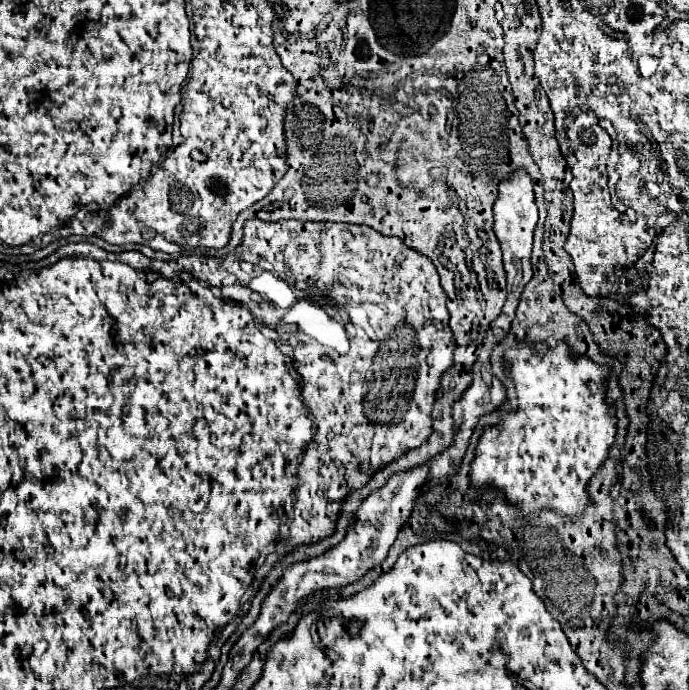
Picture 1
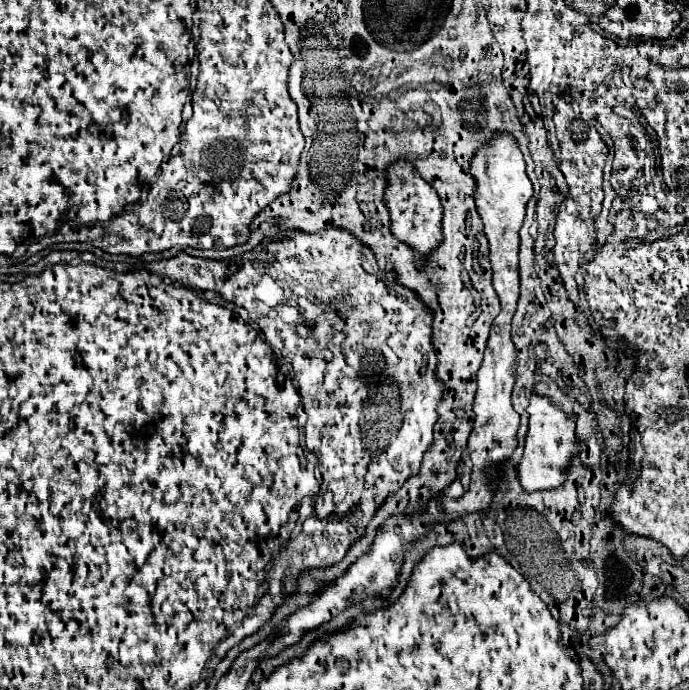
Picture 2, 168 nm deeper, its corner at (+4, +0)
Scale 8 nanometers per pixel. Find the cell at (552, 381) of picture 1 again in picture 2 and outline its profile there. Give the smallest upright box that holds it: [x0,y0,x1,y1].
[517,392,583,494]

